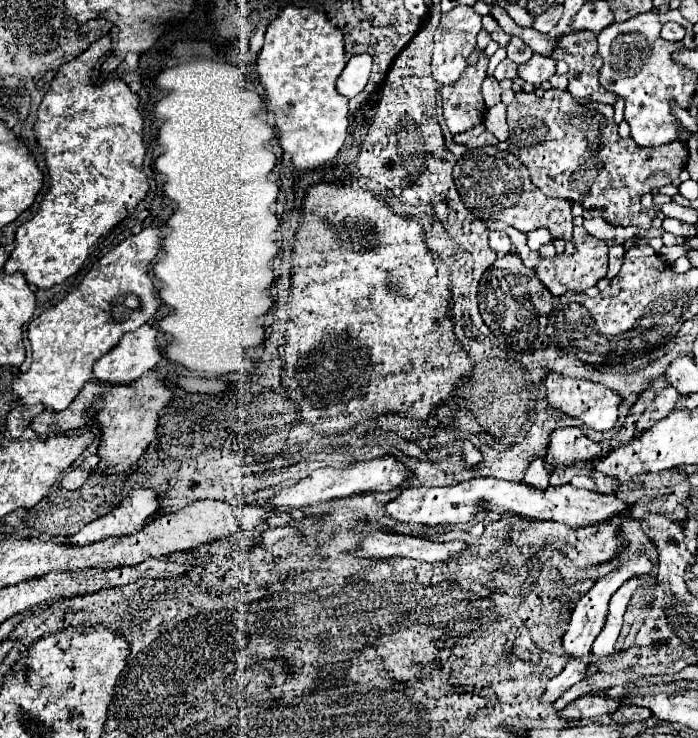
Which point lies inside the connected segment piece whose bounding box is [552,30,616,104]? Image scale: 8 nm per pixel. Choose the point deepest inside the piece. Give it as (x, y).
(579, 49)

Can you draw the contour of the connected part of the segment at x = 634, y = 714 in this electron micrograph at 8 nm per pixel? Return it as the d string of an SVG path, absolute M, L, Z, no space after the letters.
M620 706L618 712L612 714L614 722L642 722L648 720L652 714L640 706Z

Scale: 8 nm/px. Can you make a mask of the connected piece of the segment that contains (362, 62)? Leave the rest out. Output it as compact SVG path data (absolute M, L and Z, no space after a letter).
M368 54L352 56L336 82L338 92L346 98L354 98L356 94L360 94L370 78L370 70L372 70L372 58Z

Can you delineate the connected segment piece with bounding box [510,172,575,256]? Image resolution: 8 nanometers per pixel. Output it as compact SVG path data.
M518 172L518 180L514 180L514 188L518 188L518 192L522 192L522 196L518 196L518 200L510 200L510 226L520 230L520 232L530 232L530 230L534 230L538 226L544 226L544 228L548 228L552 232L552 238L564 240L564 253L568 256L572 255L575 252L575 248L572 243L574 217L571 202L544 196L530 182L530 176L522 176L522 172Z

